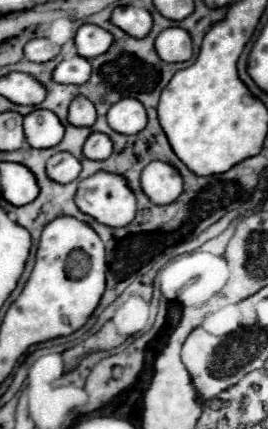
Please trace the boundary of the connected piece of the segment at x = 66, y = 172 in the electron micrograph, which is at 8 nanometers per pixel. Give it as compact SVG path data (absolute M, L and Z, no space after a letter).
M64 151L52 155L46 165L48 179L54 179L56 183L72 183L78 177L80 169L80 161Z

